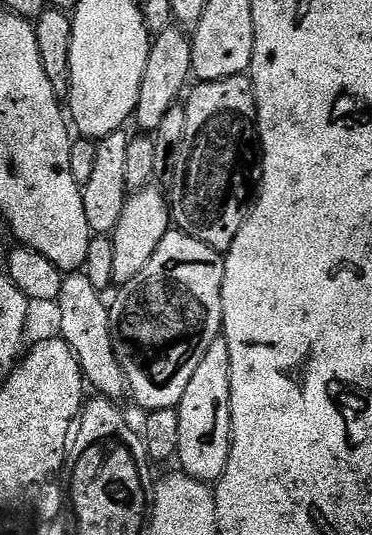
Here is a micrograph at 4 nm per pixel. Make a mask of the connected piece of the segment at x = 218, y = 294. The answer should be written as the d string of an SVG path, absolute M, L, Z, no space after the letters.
M170 230L162 242L158 242L158 250L154 250L154 258L146 262L146 267L138 278L130 278L117 292L116 301L111 301L108 317L114 342L114 354L124 371L128 383L127 391L144 407L176 408L182 394L186 394L186 386L190 378L194 378L194 370L198 370L206 350L210 350L210 342L221 339L224 327L222 314L222 282L224 281L224 256L215 252L206 242L198 242L190 234L179 230Z

